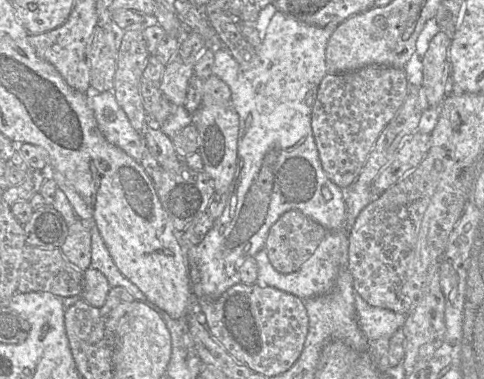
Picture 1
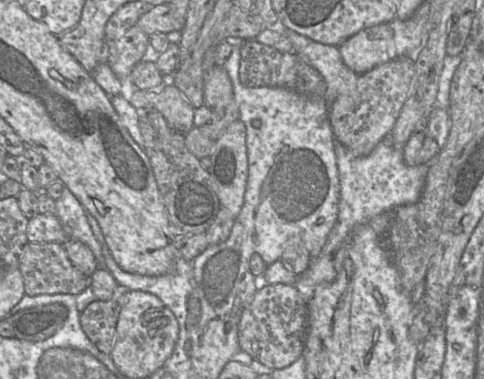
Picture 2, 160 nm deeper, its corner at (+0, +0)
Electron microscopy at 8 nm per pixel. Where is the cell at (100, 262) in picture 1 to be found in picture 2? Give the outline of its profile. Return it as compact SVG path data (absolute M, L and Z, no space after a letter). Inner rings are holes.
M101 244L101 246L102 246L102 253L105 259L105 268L113 275L118 285L125 286L130 291L143 291L157 296L173 312L179 324L179 332L181 332L180 322L183 322L182 317L186 317L186 315L189 314L187 304L190 296L194 293L194 288L195 288L194 272L191 262L185 260L183 257L177 257L173 270L164 275L146 276L141 274L132 274L125 272L119 267L119 265L115 262L107 244Z

